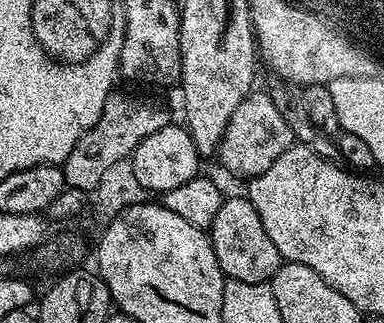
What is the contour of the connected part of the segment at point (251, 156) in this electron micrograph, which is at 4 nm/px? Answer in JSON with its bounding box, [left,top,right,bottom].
[216,91,296,179]

